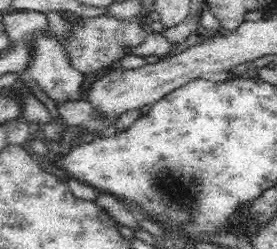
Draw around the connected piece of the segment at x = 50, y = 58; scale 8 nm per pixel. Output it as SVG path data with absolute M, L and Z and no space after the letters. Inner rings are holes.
M44 32L35 34L33 40L34 63L28 65L24 72L32 82L54 100L78 100L82 97L82 81L85 75L69 62L66 48L62 48Z

